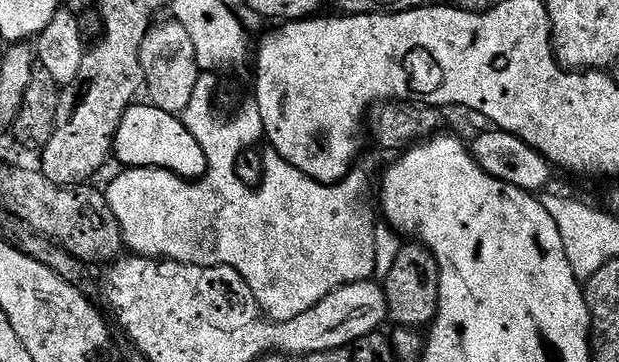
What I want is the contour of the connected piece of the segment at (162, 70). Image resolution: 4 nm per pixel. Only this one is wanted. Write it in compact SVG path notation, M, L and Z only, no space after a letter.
M174 20L156 21L151 31L141 44L141 64L143 65L143 81L145 94L148 94L150 105L161 108L170 114L183 115L192 99L193 88L196 87L201 73L197 64L193 43L185 28Z

